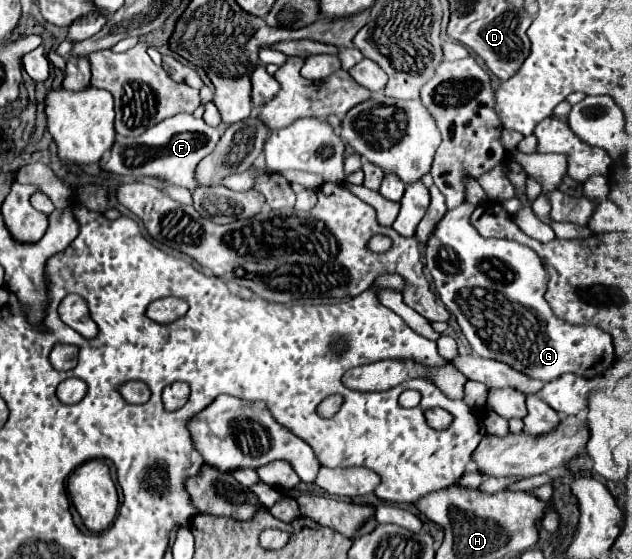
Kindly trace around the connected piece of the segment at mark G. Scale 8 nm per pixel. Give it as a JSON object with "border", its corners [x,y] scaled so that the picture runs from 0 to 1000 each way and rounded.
{"border":[[[742,360],[710,374],[672,435],[672,474],[682,485],[688,521],[698,528],[710,560],[720,564],[733,599],[745,614],[745,624],[761,639],[796,646],[812,660],[821,660],[824,667],[862,685],[888,674],[891,667],[916,667],[919,674],[954,671],[954,664],[973,649],[967,599],[941,585],[891,581],[891,574],[872,560],[859,531],[866,521],[866,488],[850,453],[815,431],[761,424],[742,395],[748,377],[752,367]]]}

